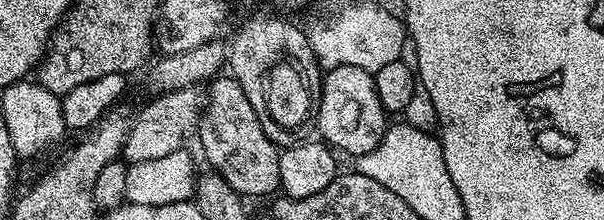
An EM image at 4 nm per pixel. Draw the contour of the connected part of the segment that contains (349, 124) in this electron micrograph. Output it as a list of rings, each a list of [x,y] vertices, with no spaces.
[[[339,65],[324,72],[315,131],[328,146],[338,152],[346,151],[350,157],[371,153],[371,149],[375,149],[375,145],[383,141],[387,130],[385,119],[387,112],[379,101],[379,93],[370,72],[355,69],[355,65]]]

